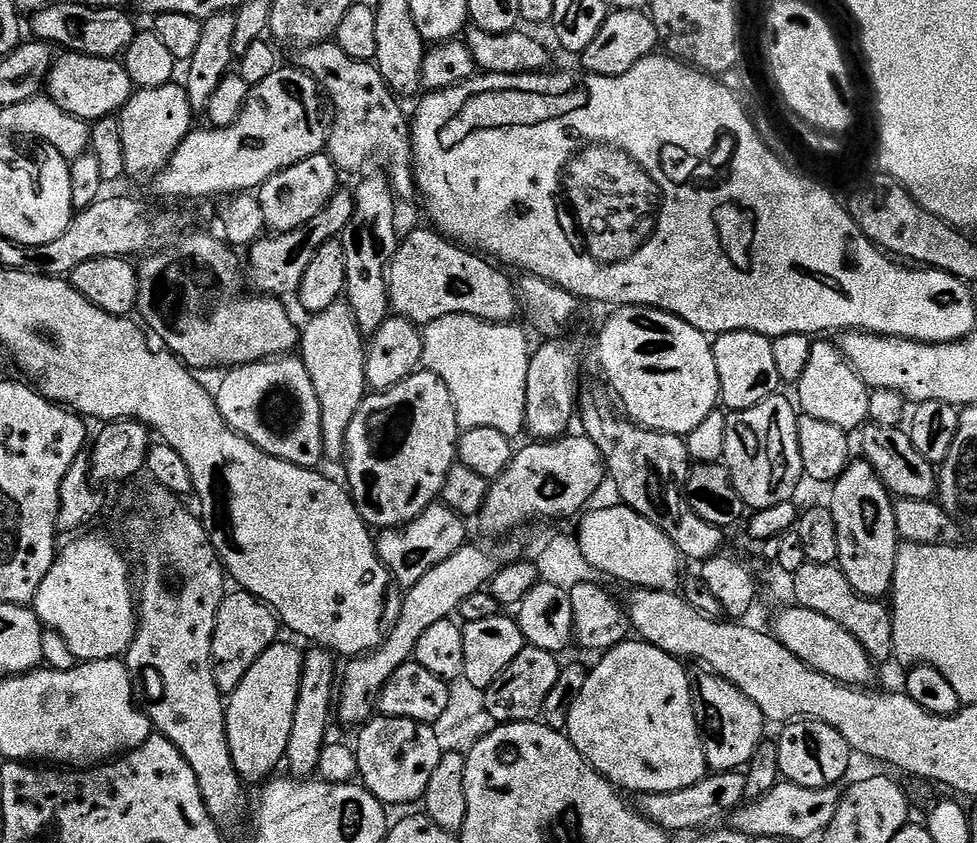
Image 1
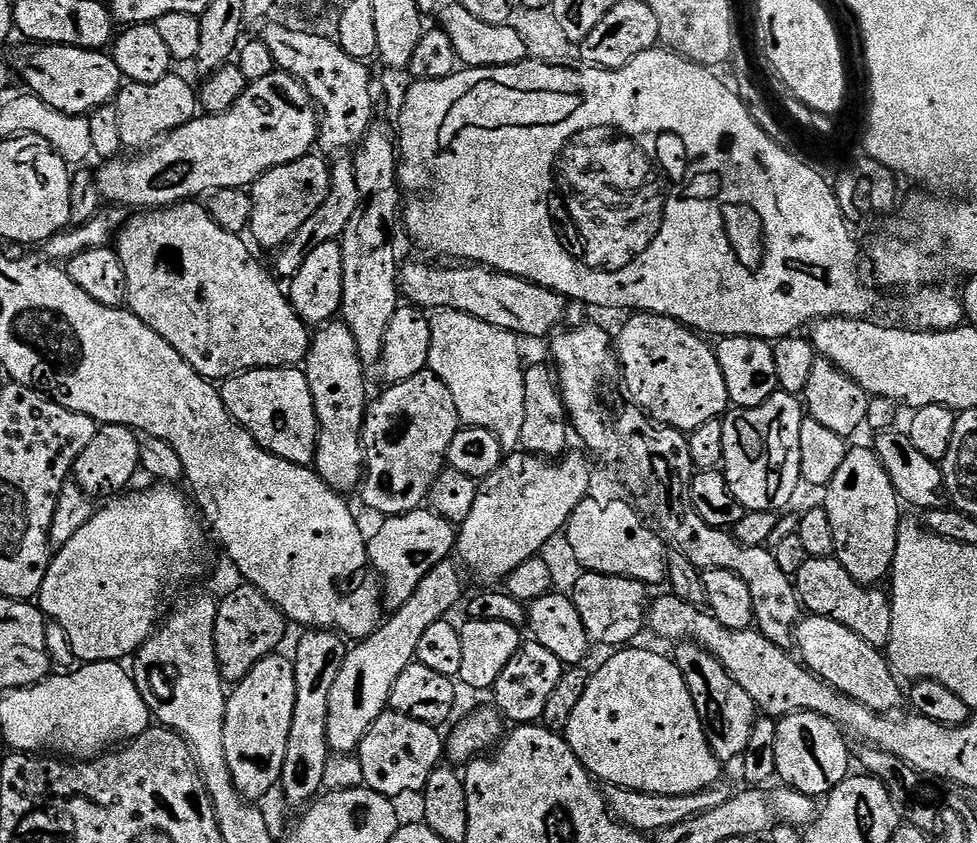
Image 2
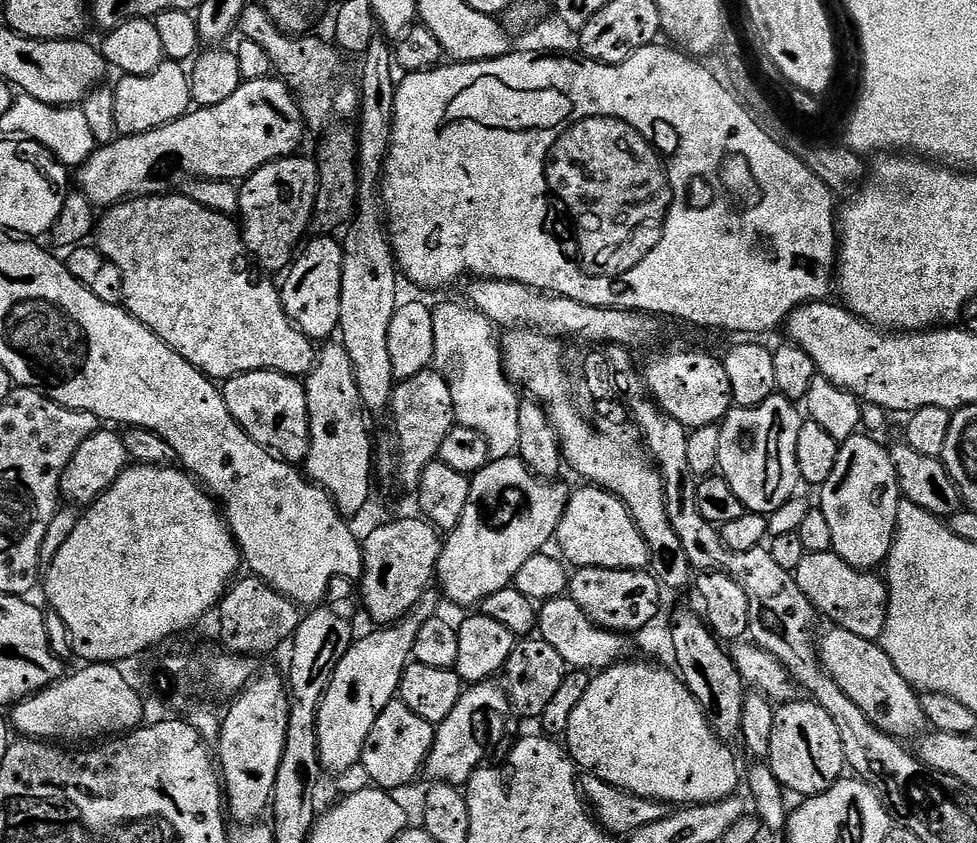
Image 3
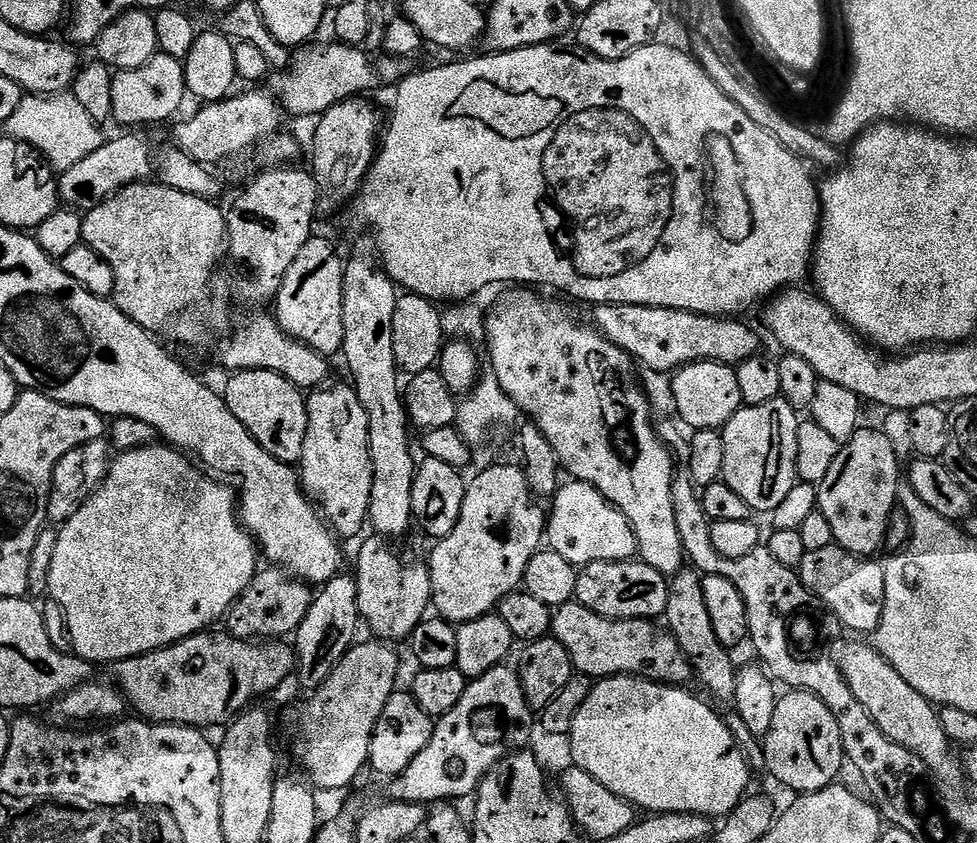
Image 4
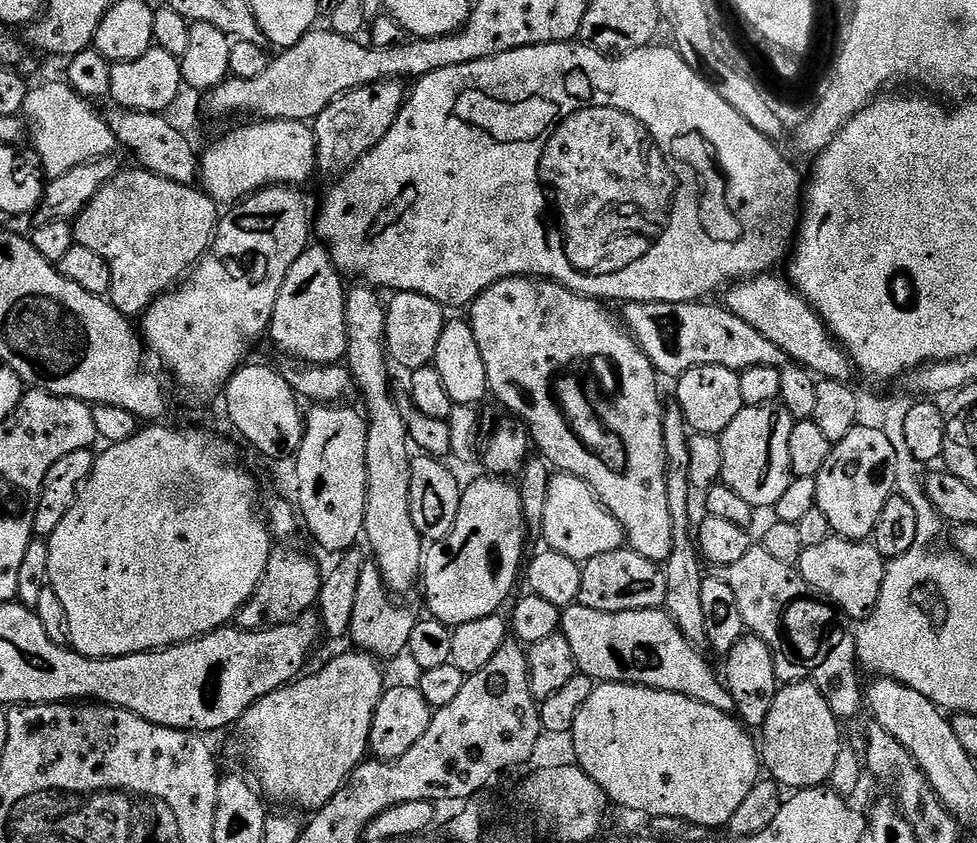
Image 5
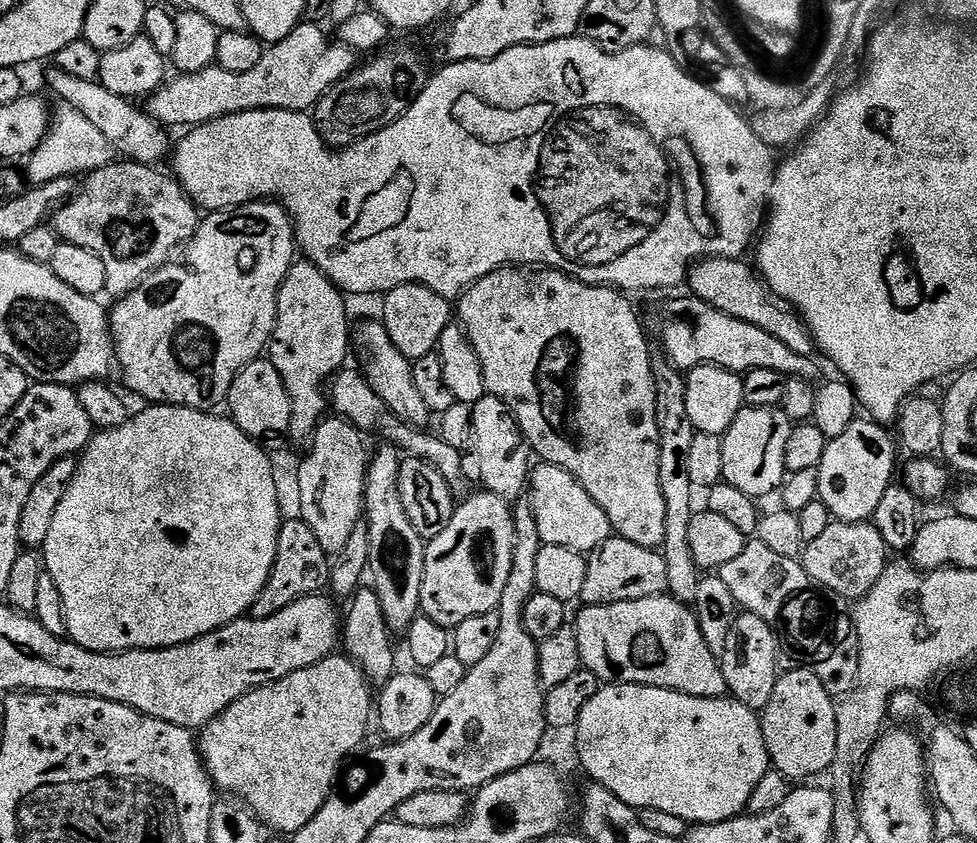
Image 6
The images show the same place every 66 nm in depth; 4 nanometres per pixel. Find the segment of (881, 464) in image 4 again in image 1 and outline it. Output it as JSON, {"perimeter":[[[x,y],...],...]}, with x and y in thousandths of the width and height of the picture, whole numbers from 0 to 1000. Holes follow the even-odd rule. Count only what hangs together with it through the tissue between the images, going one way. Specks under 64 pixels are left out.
{"perimeter":[[[883,543],[873,544],[851,575],[850,601],[854,624],[858,624],[858,671],[866,681],[866,690],[889,709],[905,709],[912,703],[917,651],[923,642],[917,629],[917,600],[907,575]]]}

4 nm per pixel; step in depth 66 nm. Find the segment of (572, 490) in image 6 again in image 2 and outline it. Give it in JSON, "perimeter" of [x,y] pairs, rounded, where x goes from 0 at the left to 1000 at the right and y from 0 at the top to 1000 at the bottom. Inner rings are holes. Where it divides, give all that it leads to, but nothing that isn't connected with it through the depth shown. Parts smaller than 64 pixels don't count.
{"perimeter":[[[597,593],[583,610],[580,636],[581,650],[595,675],[649,686],[664,695],[681,687],[682,645],[677,632],[665,622],[663,626],[662,619],[639,593]]]}

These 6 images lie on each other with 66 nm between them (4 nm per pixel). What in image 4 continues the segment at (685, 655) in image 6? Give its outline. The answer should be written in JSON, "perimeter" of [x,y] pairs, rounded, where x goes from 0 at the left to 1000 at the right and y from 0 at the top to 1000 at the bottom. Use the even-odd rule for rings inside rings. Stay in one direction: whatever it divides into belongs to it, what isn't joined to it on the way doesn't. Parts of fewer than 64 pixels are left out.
{"perimeter":[[[586,714],[576,716],[566,725],[564,753],[568,754],[571,762],[575,762],[575,766],[579,766],[579,776],[583,776],[586,794],[595,802],[657,802],[661,807],[675,807],[677,811],[703,813],[703,807],[707,808],[709,801],[700,772],[683,749],[671,750],[671,743],[666,735],[625,735]]]}

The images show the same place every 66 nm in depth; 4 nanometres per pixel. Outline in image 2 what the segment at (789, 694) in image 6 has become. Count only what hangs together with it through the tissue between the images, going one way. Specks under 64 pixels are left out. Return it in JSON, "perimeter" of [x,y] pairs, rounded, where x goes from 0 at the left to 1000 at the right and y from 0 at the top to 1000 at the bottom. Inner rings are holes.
{"perimeter":[[[814,845],[797,851],[794,921],[799,931],[832,947],[846,945],[849,940],[868,924],[868,883],[860,860],[832,845]]]}

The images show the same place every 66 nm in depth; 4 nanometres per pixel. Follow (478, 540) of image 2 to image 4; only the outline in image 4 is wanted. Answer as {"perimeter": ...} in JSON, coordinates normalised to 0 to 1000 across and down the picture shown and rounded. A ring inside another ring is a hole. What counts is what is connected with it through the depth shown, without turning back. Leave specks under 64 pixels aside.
{"perimeter":[[[509,548],[503,555],[490,556],[486,561],[488,565],[478,571],[473,610],[465,629],[445,642],[446,651],[438,669],[442,687],[442,721],[450,725],[447,727],[453,734],[467,743],[511,722],[512,715],[535,694],[538,671],[542,671],[546,657],[554,654],[559,636],[559,607],[549,599],[552,598],[550,590],[546,588],[538,572],[535,554],[516,549]]]}

